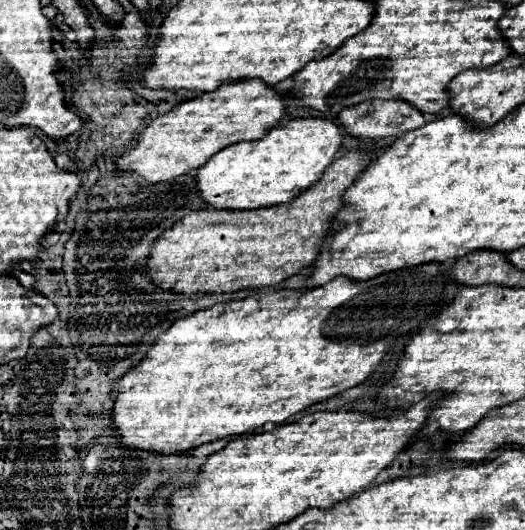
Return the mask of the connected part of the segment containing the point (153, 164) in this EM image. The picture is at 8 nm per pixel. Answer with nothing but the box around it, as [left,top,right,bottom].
[113,80,285,184]

